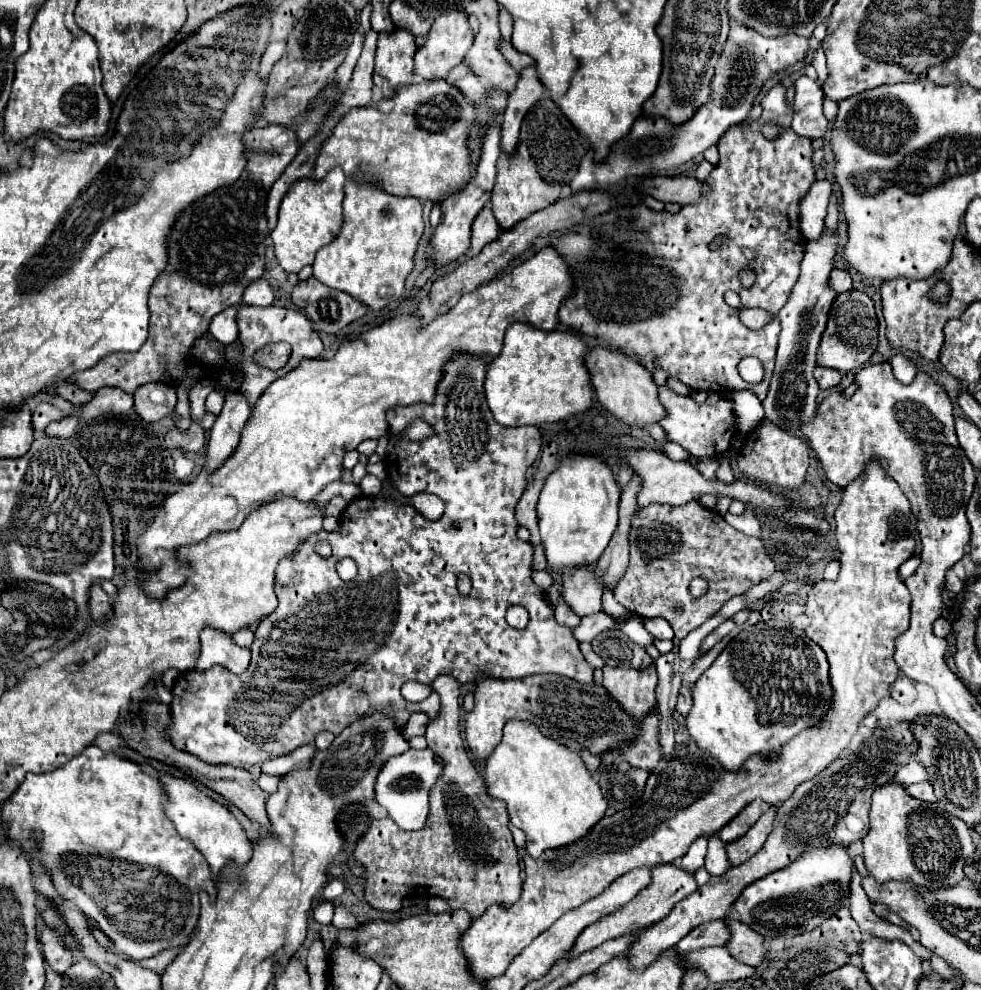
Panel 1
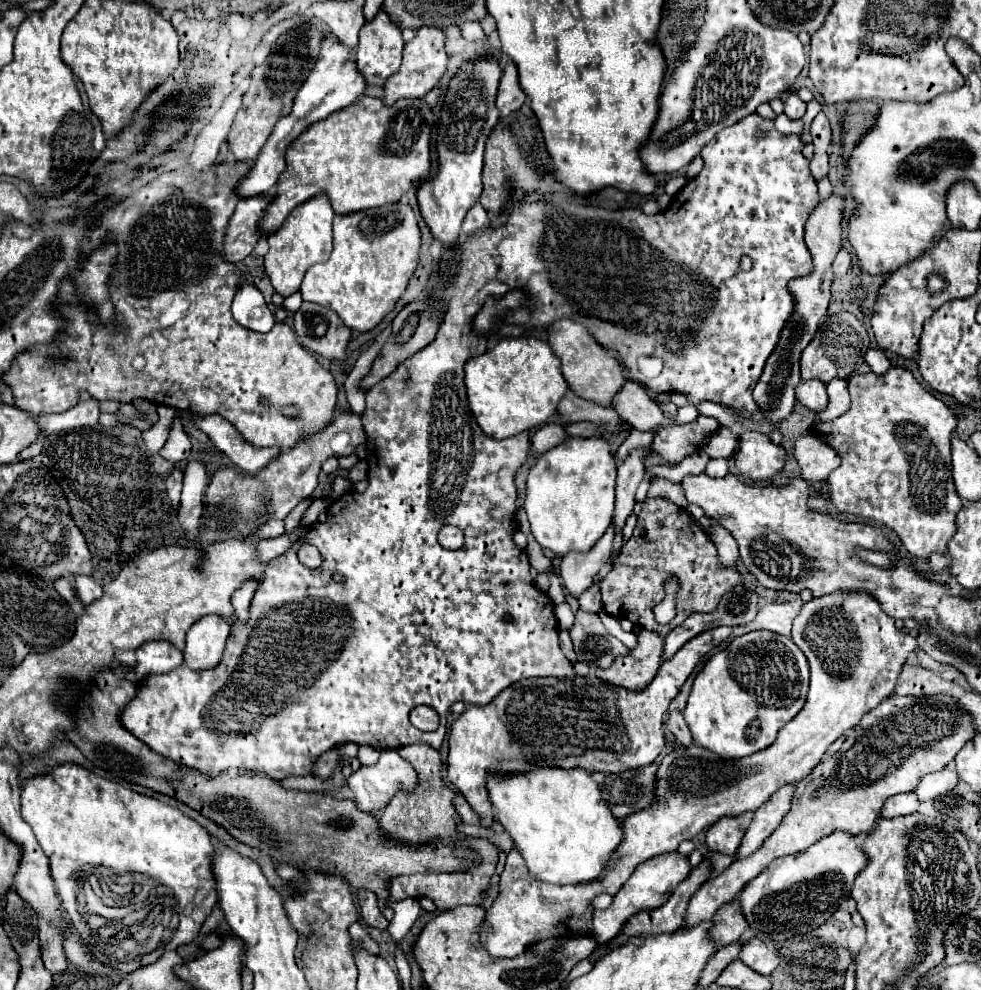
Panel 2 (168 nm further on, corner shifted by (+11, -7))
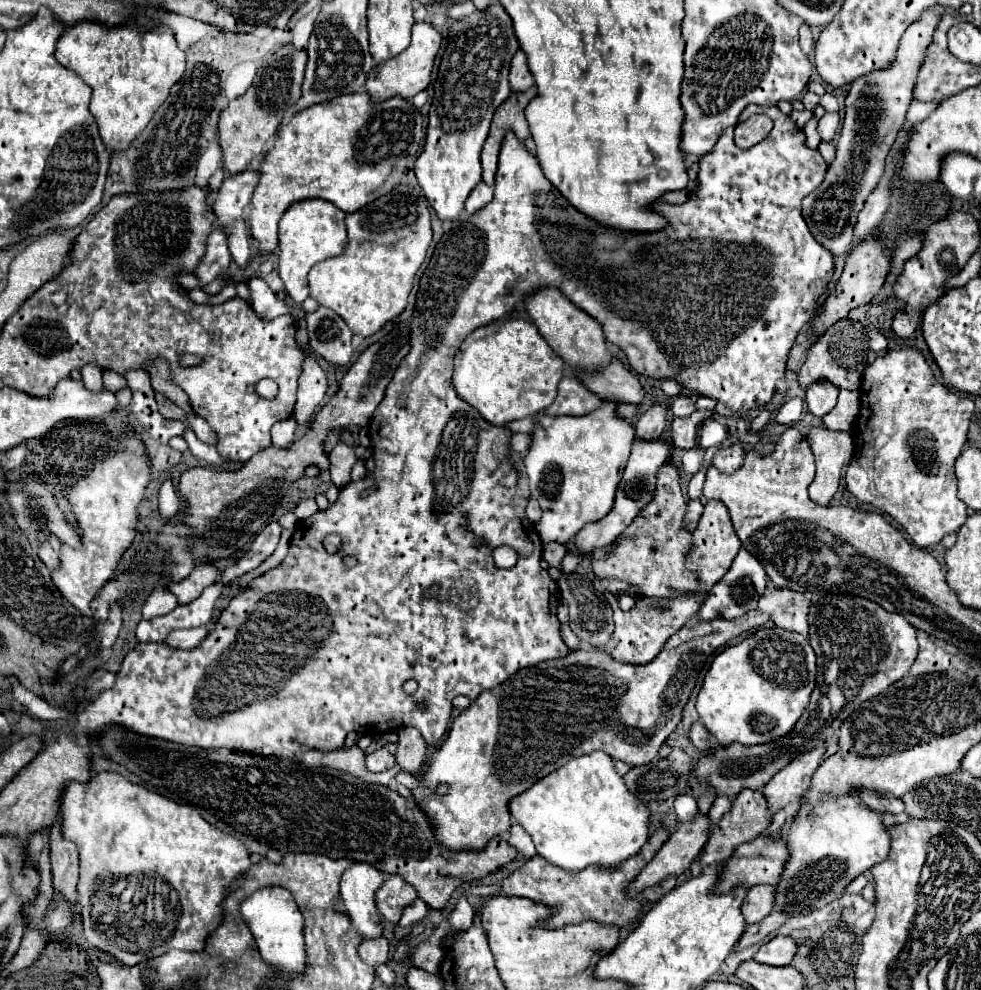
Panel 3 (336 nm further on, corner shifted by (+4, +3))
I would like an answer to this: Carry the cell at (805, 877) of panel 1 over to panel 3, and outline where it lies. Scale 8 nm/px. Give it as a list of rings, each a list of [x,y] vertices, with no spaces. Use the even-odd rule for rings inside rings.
[[[823,796],[817,804],[801,804],[785,840],[791,858],[777,886],[775,910],[791,914],[807,914],[837,900],[855,876],[883,862],[891,846],[881,816],[855,796]]]

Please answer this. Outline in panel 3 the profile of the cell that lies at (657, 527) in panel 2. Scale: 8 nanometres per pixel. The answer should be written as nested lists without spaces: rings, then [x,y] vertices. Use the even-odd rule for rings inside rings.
[[[667,462],[657,474],[657,492],[653,502],[647,504],[635,522],[621,534],[613,552],[605,560],[593,562],[595,576],[625,580],[637,586],[643,596],[651,598],[669,598],[683,590],[697,590],[697,576],[685,566],[685,554],[691,546],[691,532],[681,530],[685,510],[687,502],[681,494],[679,472],[671,462]]]

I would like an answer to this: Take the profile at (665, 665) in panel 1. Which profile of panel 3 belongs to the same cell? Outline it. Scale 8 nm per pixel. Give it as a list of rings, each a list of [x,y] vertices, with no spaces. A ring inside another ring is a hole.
[[[741,548],[733,560],[729,572],[713,586],[713,590],[705,598],[705,602],[699,610],[699,618],[713,620],[713,618],[723,616],[729,620],[729,618],[739,618],[739,616],[747,614],[749,610],[755,610],[757,600],[765,590],[765,584],[767,584],[767,574],[765,574],[763,566],[757,562],[757,558],[753,558],[753,554],[749,554],[745,548]]]

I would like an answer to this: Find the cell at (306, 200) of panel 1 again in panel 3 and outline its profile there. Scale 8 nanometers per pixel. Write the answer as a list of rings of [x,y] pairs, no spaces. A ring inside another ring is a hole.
[[[305,200],[289,206],[289,210],[279,220],[279,250],[281,250],[279,276],[285,284],[289,298],[295,304],[301,304],[309,296],[309,284],[307,284],[309,270],[321,260],[343,254],[345,246],[347,246],[345,212],[321,200]]]

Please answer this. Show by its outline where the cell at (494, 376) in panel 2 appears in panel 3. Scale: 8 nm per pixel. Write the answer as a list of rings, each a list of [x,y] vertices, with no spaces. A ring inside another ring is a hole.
[[[501,318],[471,332],[465,342],[461,342],[453,368],[453,388],[457,396],[493,426],[505,426],[511,420],[545,410],[555,400],[561,378],[561,356],[543,340],[535,324],[523,318]]]

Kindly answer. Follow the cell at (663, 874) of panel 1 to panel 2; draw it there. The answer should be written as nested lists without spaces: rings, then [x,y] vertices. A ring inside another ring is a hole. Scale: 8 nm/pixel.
[[[678,852],[672,854],[660,854],[652,860],[642,862],[630,876],[630,880],[620,888],[620,892],[614,896],[614,902],[610,904],[610,908],[606,910],[596,910],[592,916],[592,940],[596,944],[606,944],[608,940],[612,940],[622,924],[636,912],[644,912],[644,910],[654,910],[658,906],[662,906],[668,898],[670,892],[674,892],[674,888],[678,888],[678,884],[682,884],[682,880],[686,880],[686,876],[690,874],[690,864],[688,858],[680,856]]]

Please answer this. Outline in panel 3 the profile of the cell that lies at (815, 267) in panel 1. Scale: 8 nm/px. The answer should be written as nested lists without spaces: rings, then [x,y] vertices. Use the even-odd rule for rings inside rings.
[[[931,6],[903,32],[893,66],[885,70],[875,70],[851,82],[849,94],[845,98],[845,120],[841,136],[837,142],[837,156],[829,164],[823,182],[809,196],[803,198],[803,218],[819,244],[823,244],[833,256],[847,256],[853,246],[853,226],[863,210],[867,196],[879,184],[885,170],[885,156],[891,150],[899,128],[905,122],[905,112],[913,102],[913,86],[917,80],[917,70],[925,58],[925,50],[933,40],[933,32],[941,22],[943,8]]]

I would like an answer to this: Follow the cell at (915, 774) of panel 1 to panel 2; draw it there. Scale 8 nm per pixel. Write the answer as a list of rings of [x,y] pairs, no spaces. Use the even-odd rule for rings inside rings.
[[[944,768],[944,770],[940,770],[940,772],[922,776],[922,782],[918,782],[918,788],[914,790],[914,794],[916,794],[920,800],[934,800],[938,794],[954,788],[956,782],[958,782],[956,770]]]

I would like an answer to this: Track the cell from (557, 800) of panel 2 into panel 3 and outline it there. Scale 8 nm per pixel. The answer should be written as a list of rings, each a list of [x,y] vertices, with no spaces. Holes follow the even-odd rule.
[[[591,752],[581,758],[573,758],[559,770],[541,778],[525,794],[511,800],[511,816],[533,838],[537,854],[547,862],[565,870],[583,870],[589,864],[615,866],[625,858],[637,854],[649,838],[651,812],[641,804],[625,786],[625,780],[615,772],[615,762],[605,752]]]

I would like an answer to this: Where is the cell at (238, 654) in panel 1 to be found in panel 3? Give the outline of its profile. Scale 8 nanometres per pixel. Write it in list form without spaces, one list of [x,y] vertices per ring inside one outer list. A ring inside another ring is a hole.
[[[221,610],[215,612],[215,616],[211,618],[211,622],[209,622],[207,626],[189,628],[189,630],[173,630],[173,632],[169,632],[169,638],[165,640],[165,644],[171,646],[171,648],[193,648],[193,646],[197,646],[197,644],[207,636],[207,632],[211,630],[211,626],[217,622],[219,614],[221,614]]]

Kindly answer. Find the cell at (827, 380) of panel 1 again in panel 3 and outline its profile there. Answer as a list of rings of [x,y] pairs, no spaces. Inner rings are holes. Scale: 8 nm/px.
[[[825,380],[815,382],[807,390],[807,406],[809,406],[809,412],[813,416],[819,416],[819,418],[825,416],[827,412],[831,412],[835,408],[837,394],[839,394],[839,388],[833,386],[831,382],[825,382]]]

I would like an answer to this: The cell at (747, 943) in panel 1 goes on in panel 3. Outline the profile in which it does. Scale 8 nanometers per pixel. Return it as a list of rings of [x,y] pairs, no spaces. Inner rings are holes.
[[[775,936],[771,942],[763,944],[757,950],[755,960],[769,966],[789,966],[797,954],[797,948],[799,948],[799,942],[795,938]]]

